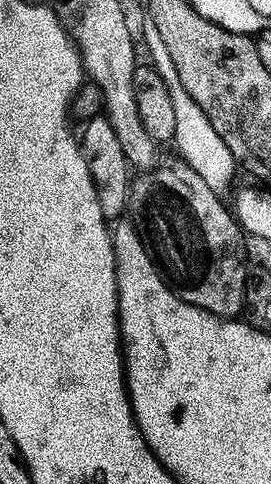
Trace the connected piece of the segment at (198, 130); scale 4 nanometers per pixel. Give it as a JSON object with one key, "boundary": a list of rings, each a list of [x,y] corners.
{"boundary":[[[151,25],[143,31],[143,43],[147,46],[147,55],[150,66],[155,68],[157,73],[163,75],[165,85],[169,89],[169,97],[173,97],[173,110],[177,129],[173,146],[176,147],[178,158],[182,162],[188,163],[193,169],[193,173],[197,173],[197,177],[201,177],[201,181],[205,181],[205,185],[209,185],[217,193],[223,193],[223,190],[231,183],[231,178],[237,172],[237,164],[233,153],[229,153],[229,145],[225,145],[225,141],[221,141],[221,137],[217,137],[217,129],[213,129],[213,125],[209,125],[209,117],[205,117],[205,113],[197,101],[193,101],[193,97],[189,97],[189,93],[185,93],[185,85],[181,85],[181,81],[177,77],[177,65],[173,65],[173,57],[169,57],[169,49],[165,49],[165,41],[161,41],[161,33],[158,26]]]}

